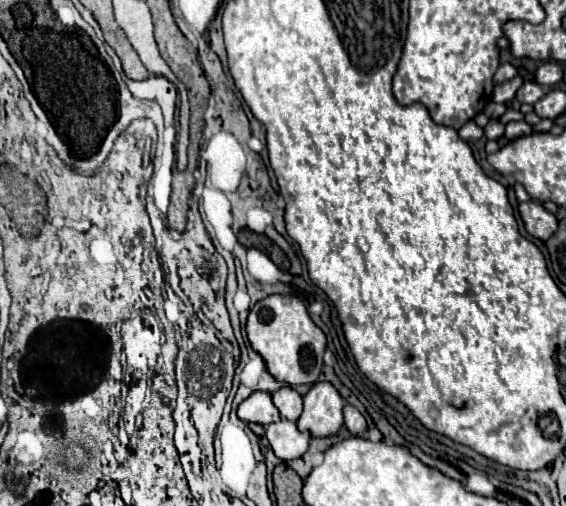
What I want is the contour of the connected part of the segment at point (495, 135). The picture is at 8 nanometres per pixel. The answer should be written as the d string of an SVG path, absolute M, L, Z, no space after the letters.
M490 120L488 126L484 128L484 134L488 140L498 140L504 134L504 124L500 124L498 120Z

